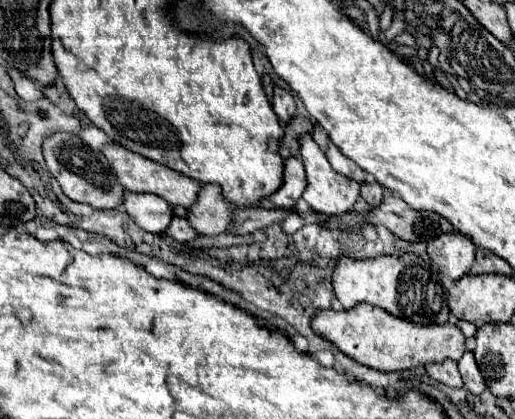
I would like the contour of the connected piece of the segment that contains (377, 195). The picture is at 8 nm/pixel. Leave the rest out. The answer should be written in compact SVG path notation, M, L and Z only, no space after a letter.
M369 181L369 183L361 183L361 197L371 205L371 207L377 207L381 201L383 201L383 187L375 181Z

